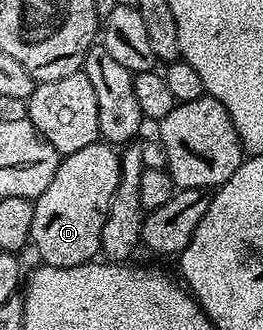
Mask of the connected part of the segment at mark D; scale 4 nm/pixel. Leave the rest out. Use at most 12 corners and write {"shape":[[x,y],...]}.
{"shape":[[105,141],[59,162],[33,200],[45,266],[101,252],[122,159]]}

